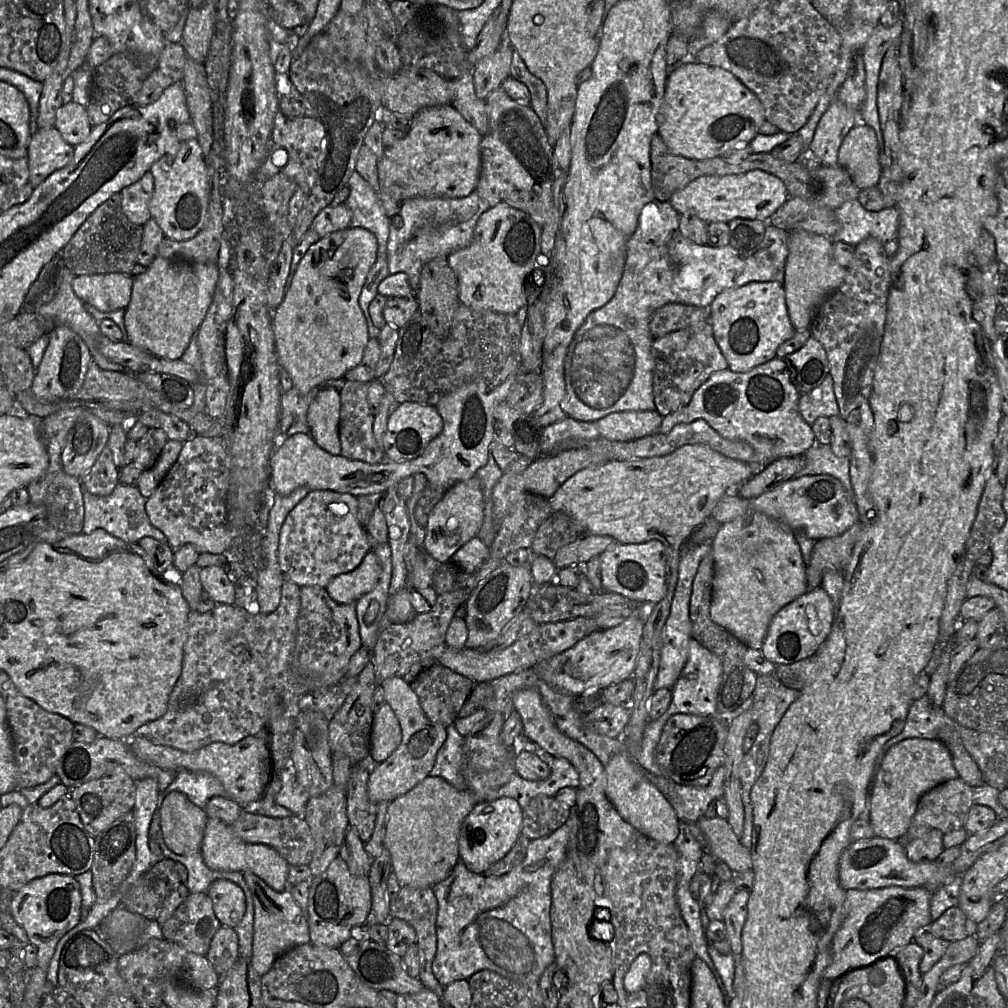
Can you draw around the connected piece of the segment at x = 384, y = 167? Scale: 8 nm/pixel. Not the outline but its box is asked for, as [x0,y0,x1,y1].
[378,104,482,200]

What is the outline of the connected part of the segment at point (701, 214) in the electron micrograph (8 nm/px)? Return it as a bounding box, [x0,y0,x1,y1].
[669,170,788,223]

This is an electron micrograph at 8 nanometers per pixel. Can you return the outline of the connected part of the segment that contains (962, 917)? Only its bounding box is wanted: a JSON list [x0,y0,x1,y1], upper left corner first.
[926,906,977,942]

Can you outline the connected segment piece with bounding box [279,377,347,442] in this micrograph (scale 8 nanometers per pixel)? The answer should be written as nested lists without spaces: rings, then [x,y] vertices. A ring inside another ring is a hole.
[[[344,377],[327,380],[320,386],[311,389],[305,395],[301,395],[294,387],[282,393],[280,397],[279,442],[296,433],[311,435],[307,423],[307,412],[310,403],[321,389],[333,387],[340,391],[346,381]]]

